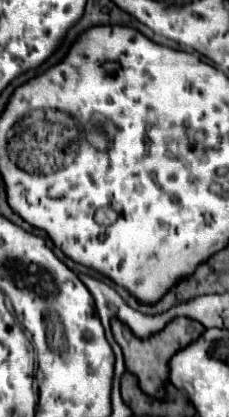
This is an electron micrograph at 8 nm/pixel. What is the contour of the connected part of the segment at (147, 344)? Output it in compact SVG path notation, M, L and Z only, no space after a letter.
M176 316L160 332L156 332L148 338L138 338L122 320L112 318L112 334L114 334L116 342L120 344L120 348L124 352L126 370L132 372L134 376L138 376L142 392L146 392L148 396L156 396L156 398L164 398L162 384L168 380L168 370L166 368L168 368L170 356L174 352L178 352L180 348L184 348L186 342L192 342L194 338L198 338L202 332L204 332L204 326L200 322L196 322L192 318L186 318L186 316Z

